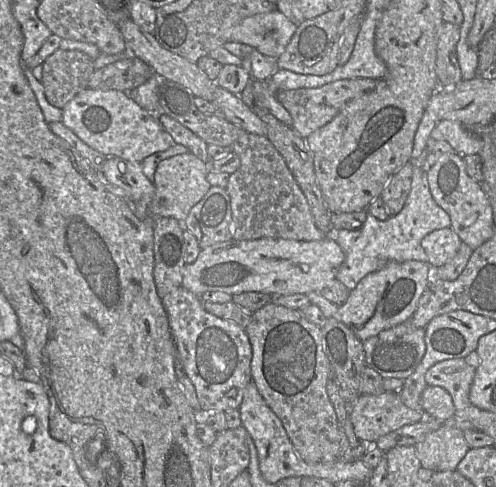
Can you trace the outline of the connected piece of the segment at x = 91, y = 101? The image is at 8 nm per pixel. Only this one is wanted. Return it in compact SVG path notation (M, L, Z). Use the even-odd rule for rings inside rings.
M83 90L63 108L62 122L91 148L107 157L119 157L130 162L141 163L148 156L163 152L175 144L156 116L118 90Z

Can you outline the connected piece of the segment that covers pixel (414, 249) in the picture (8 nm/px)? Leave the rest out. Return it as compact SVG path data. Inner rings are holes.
M415 163L410 193L402 210L386 220L367 213L364 224L355 230L333 230L331 237L342 248L345 259L336 273L336 280L353 290L367 274L380 270L390 262L416 260L428 262L421 240L430 232L451 226L450 216L434 200L428 183L427 170Z

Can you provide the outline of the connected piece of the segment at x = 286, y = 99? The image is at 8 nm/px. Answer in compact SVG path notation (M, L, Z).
M371 78L342 79L317 88L299 88L277 92L277 100L292 117L291 127L306 139L311 133L330 122L349 101L376 88L379 80Z

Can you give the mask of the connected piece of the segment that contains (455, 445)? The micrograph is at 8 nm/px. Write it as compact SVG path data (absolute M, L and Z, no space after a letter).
M444 424L427 434L414 446L421 466L434 471L456 470L470 449L463 432L452 424Z

